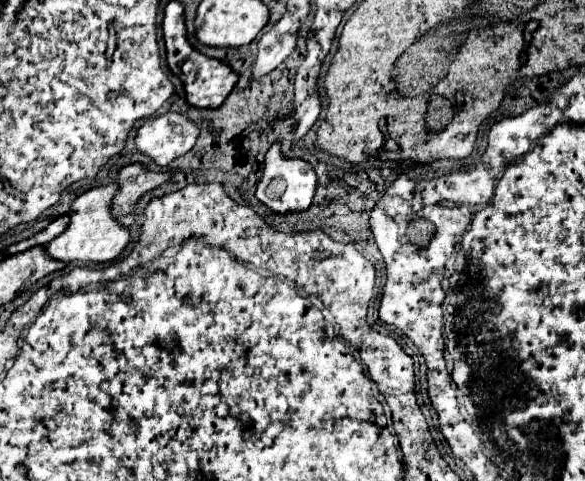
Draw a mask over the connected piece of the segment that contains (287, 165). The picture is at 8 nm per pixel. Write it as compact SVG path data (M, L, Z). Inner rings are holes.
M273 143L271 149L267 151L267 157L265 157L265 169L263 169L263 177L257 185L257 199L261 203L265 203L267 207L271 207L273 211L277 213L293 213L293 211L305 211L309 209L313 197L315 197L315 189L317 189L317 175L315 175L315 169L311 167L311 163L303 161L303 159L287 159L281 155L281 143ZM275 177L283 177L287 187L283 193L275 195L275 191L269 191L269 183L275 179Z

